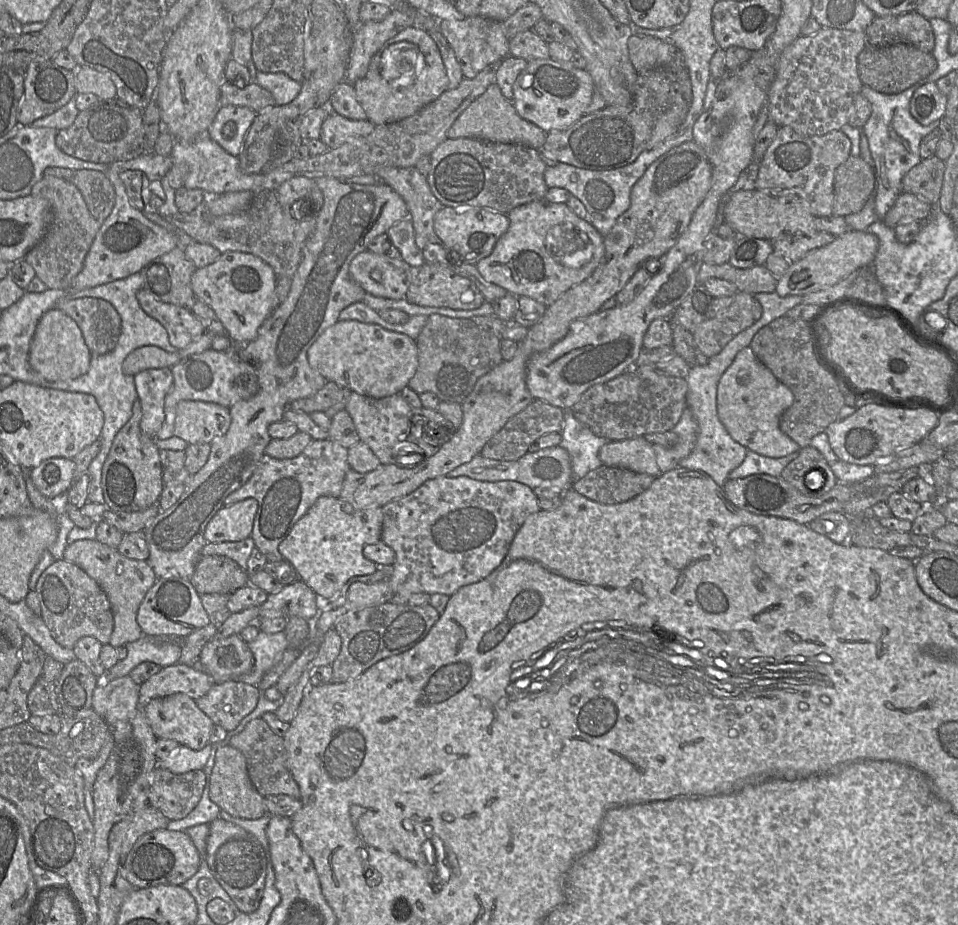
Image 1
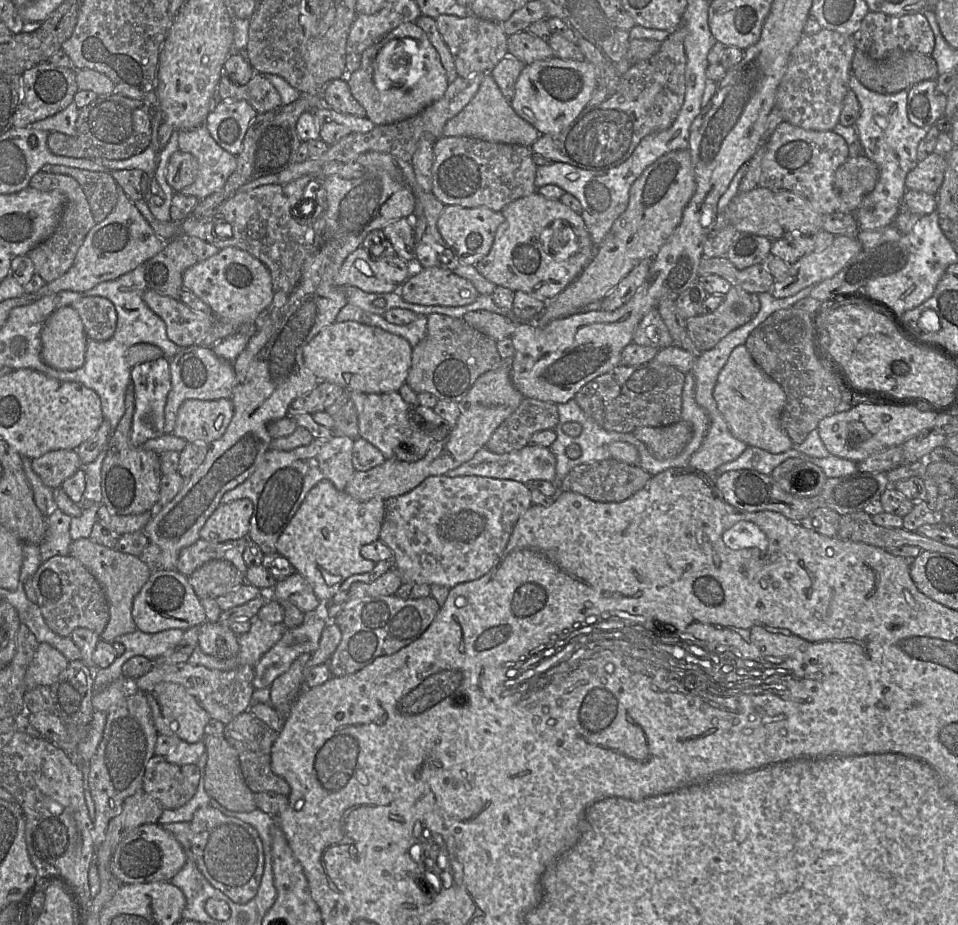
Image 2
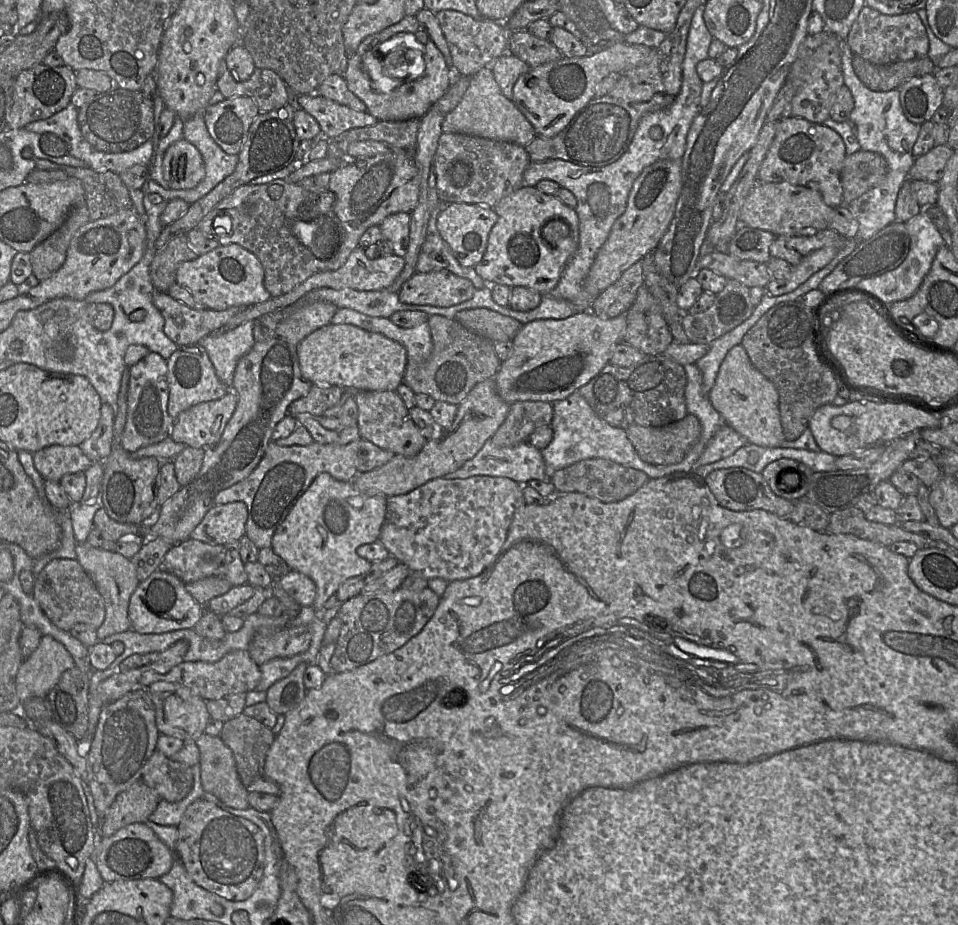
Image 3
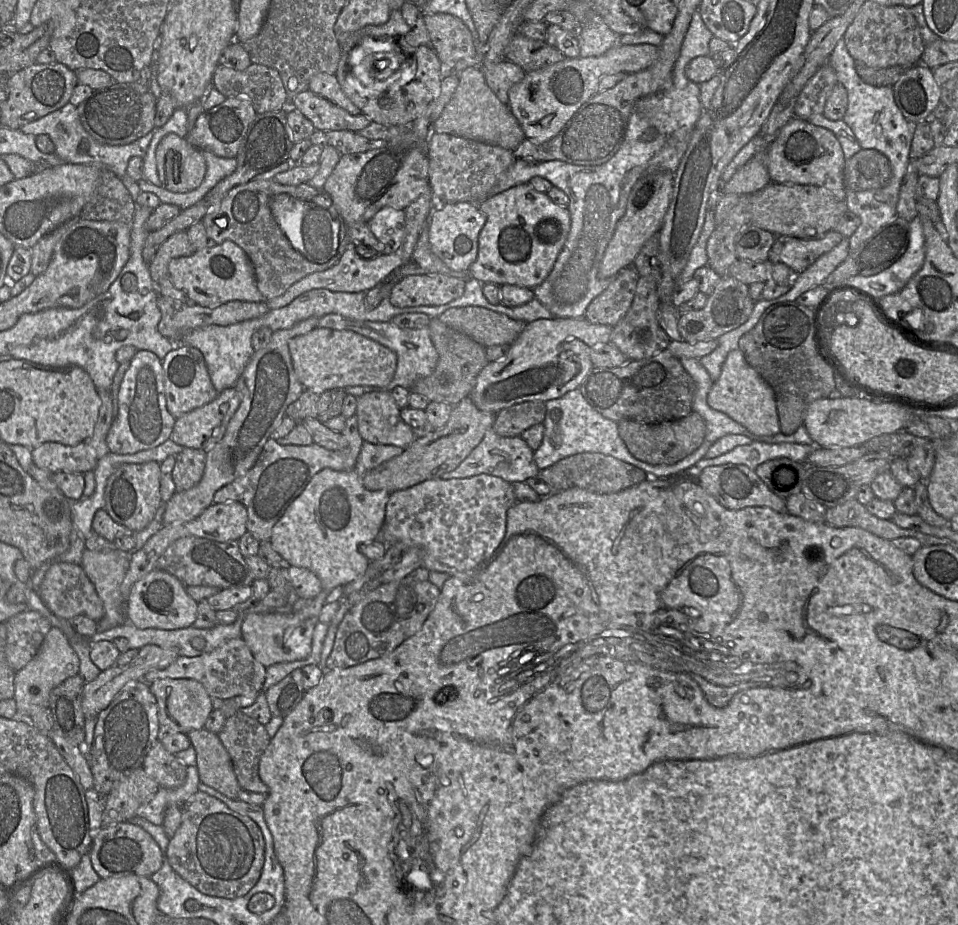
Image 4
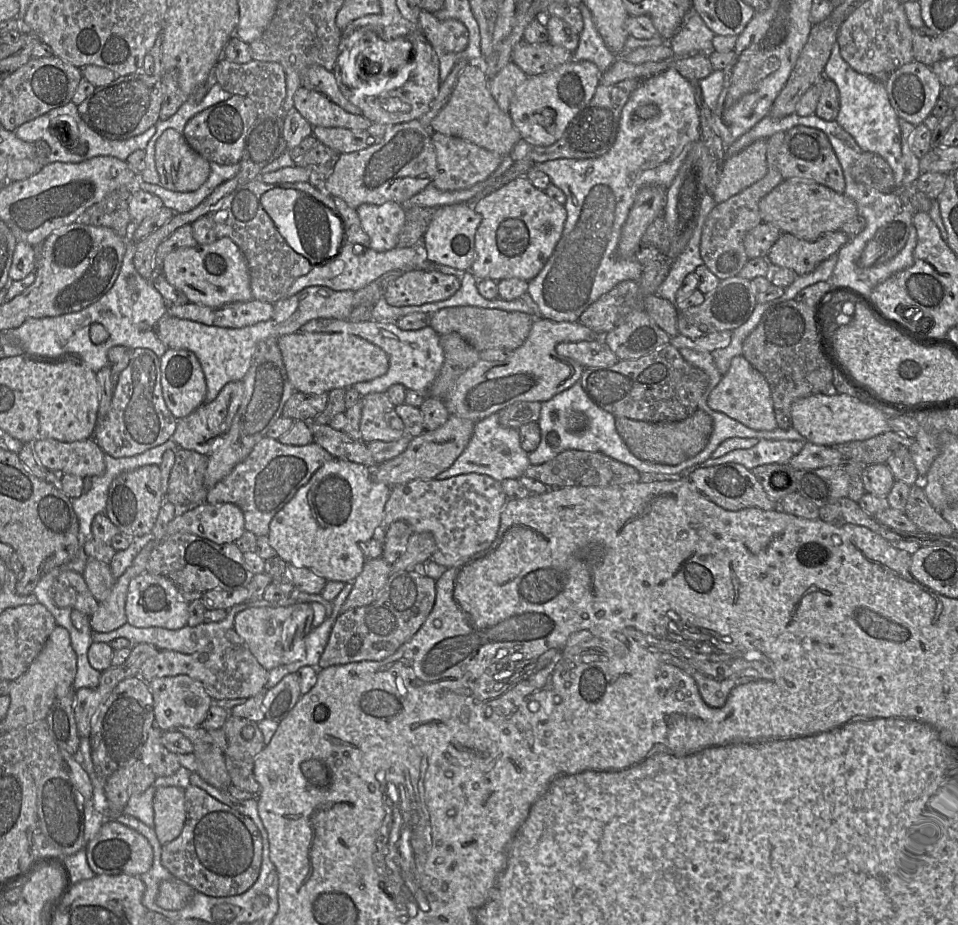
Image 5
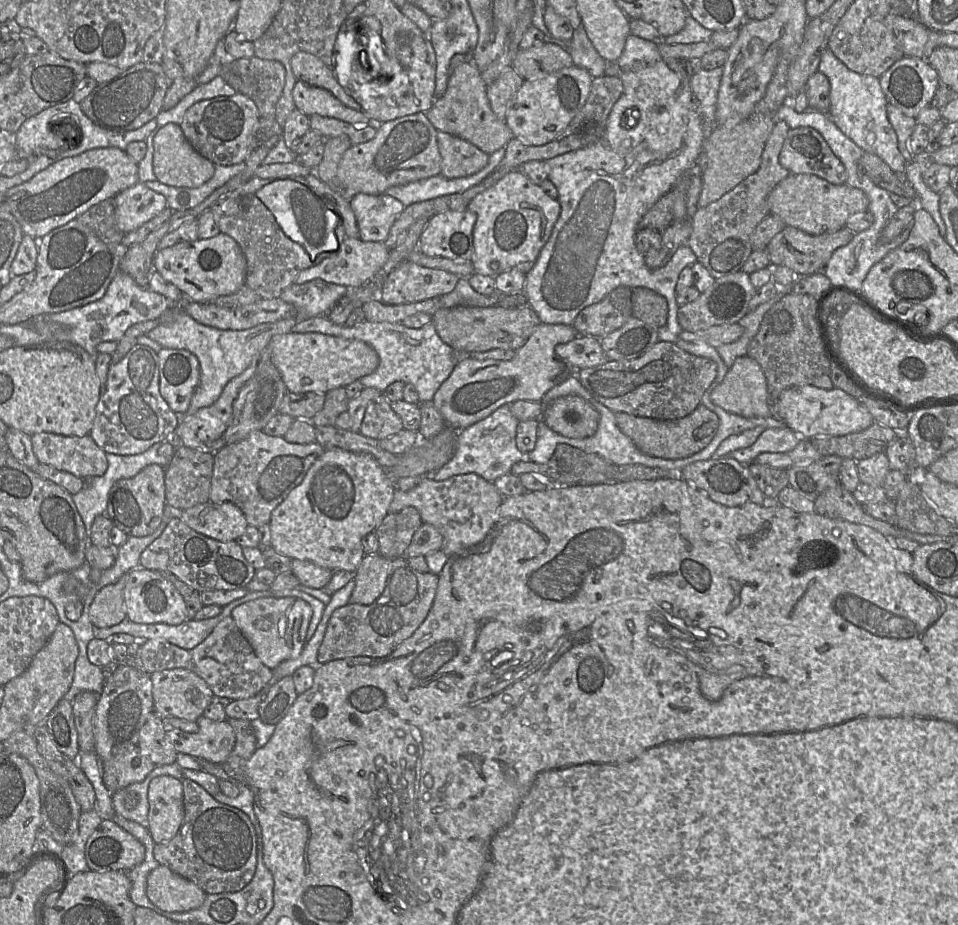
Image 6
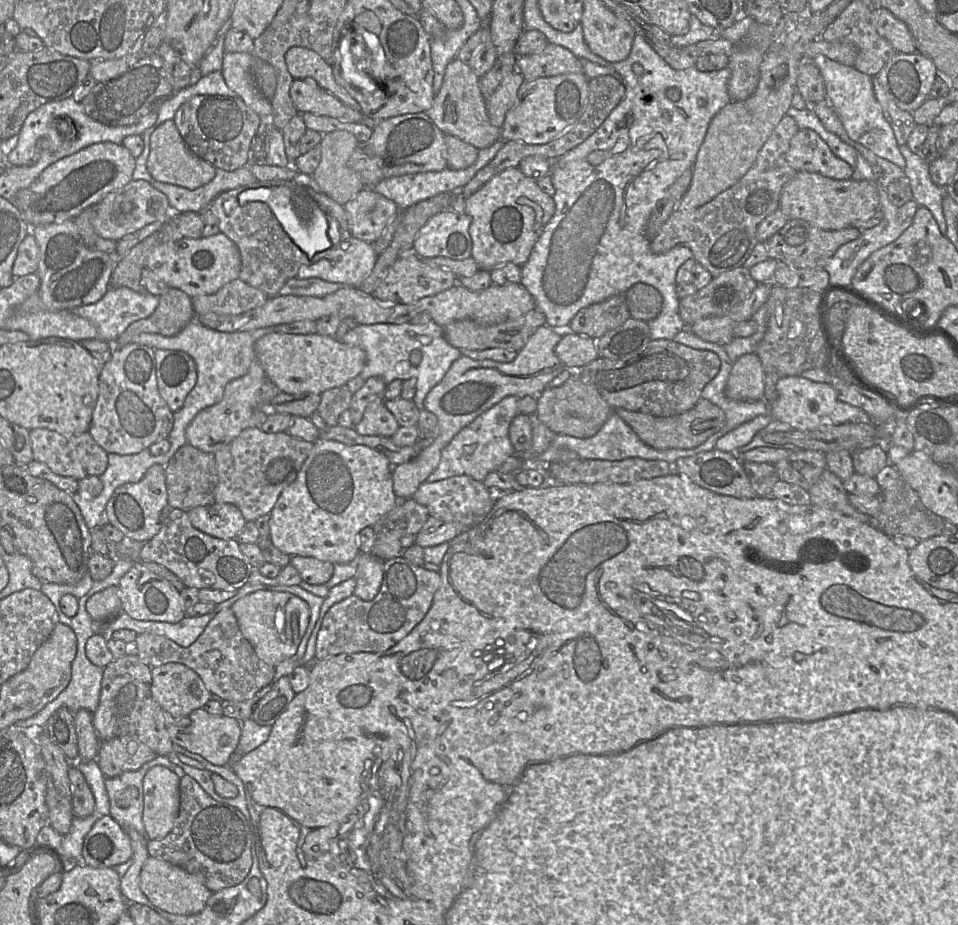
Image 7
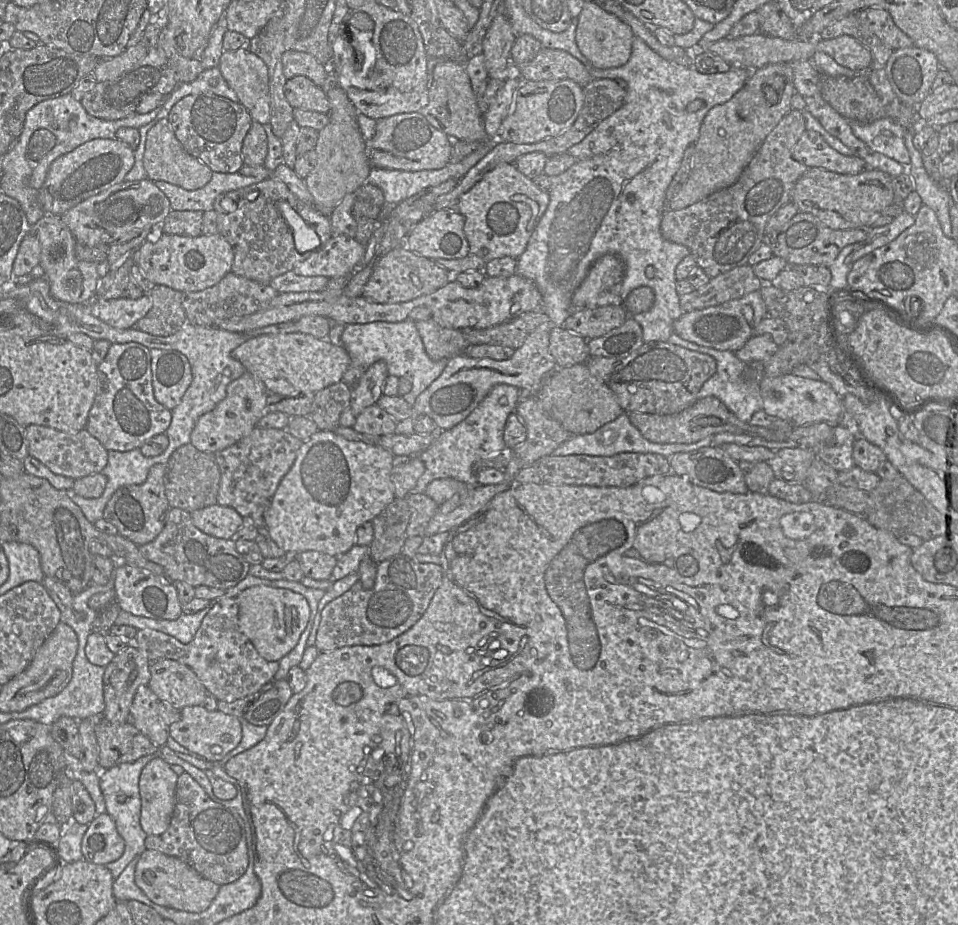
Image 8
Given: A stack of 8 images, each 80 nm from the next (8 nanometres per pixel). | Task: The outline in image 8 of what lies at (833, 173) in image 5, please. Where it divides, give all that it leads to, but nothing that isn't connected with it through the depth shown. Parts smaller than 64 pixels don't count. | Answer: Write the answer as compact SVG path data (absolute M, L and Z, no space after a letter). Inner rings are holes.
M808 129L795 144L792 157L808 168L817 167L838 174L855 175L866 168L862 158L839 153L819 133Z

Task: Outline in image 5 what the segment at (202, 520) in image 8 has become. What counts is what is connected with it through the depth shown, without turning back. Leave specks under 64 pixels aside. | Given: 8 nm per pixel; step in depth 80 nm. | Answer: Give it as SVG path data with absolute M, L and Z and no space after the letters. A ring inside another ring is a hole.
M204 502L180 510L166 527L165 536L189 532L218 544L232 543L245 532L242 510L232 503Z

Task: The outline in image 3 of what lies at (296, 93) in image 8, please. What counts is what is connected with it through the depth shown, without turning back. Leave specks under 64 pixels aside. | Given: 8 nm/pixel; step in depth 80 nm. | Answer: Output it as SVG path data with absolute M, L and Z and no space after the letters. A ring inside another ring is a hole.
M318 93L296 96L295 104L315 118L321 137L327 140L335 140L350 129L372 126L378 122L368 111L353 110Z

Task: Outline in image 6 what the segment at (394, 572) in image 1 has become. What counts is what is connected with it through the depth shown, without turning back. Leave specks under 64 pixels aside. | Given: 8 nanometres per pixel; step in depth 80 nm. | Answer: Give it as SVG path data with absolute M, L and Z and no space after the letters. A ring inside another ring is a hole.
M475 473L455 475L441 481L425 476L408 491L395 488L389 513L397 514L406 507L415 507L422 522L433 525L443 536L441 550L452 556L485 539L497 519L503 498L492 482Z

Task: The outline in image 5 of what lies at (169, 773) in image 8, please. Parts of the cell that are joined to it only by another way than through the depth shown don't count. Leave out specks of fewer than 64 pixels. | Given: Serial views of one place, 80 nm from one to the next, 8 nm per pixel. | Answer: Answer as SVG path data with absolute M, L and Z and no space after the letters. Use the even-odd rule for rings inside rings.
M176 786L158 787L153 798L154 830L162 845L176 839L186 820L185 789Z

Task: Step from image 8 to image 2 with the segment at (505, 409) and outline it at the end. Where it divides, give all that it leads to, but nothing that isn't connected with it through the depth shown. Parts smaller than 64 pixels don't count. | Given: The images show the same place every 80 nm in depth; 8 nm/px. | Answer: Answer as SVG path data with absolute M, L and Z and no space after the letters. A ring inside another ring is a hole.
M483 447L474 456L459 467L448 471L445 476L483 476L497 479L510 479L524 484L535 480L555 481L556 459L548 447L525 447L503 454L498 454Z

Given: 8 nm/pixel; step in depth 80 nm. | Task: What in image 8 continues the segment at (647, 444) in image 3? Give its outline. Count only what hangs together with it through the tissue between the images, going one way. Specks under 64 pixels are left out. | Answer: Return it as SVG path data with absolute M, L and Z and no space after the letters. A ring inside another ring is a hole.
M708 396L698 399L693 405L683 411L670 414L648 414L640 412L627 413L630 422L640 431L647 440L660 443L691 444L705 437L719 433L747 434L749 424L739 420L718 398Z

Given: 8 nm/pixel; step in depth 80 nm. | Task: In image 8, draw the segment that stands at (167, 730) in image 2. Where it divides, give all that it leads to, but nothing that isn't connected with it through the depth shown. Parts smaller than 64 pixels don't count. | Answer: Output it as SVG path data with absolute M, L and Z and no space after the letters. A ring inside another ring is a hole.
M171 659L158 660L150 663L150 680L148 686L159 701L164 701L180 710L187 706L203 705L209 694L203 683L188 666Z

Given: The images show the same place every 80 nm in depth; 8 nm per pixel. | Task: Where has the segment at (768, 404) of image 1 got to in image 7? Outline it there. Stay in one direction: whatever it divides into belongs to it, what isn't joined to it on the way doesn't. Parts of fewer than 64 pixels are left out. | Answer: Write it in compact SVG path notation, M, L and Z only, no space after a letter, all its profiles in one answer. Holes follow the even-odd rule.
M755 353L741 356L732 367L724 393L731 400L764 399L765 381L762 362Z

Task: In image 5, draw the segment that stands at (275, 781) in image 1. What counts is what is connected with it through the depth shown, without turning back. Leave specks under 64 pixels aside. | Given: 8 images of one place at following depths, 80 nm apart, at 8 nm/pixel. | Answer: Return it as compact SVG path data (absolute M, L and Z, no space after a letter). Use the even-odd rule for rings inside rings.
M229 714L222 729L227 738L225 763L232 785L258 795L254 761L265 743L257 722Z

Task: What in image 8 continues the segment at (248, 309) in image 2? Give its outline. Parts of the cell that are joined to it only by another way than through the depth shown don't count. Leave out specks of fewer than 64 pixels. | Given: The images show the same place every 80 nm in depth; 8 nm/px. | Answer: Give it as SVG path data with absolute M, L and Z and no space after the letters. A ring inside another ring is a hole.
M159 233L144 241L134 252L138 264L156 285L165 285L182 293L210 288L232 272L234 252L229 242L219 233L213 235L171 235Z

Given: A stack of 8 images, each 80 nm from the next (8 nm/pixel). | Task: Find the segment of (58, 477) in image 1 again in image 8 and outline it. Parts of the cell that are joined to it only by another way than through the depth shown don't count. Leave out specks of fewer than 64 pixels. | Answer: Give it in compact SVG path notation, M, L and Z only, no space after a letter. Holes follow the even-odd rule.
M31 424L26 427L28 453L54 474L79 479L103 471L108 462L108 451L86 429L67 433L57 429Z

